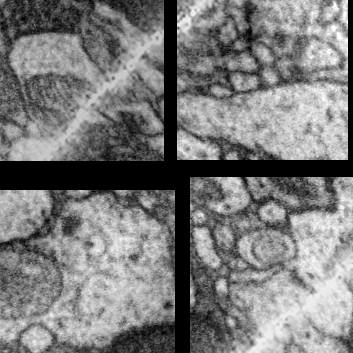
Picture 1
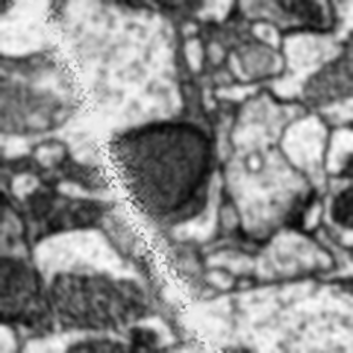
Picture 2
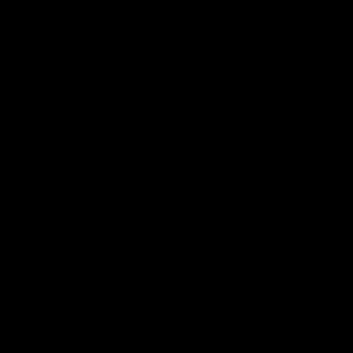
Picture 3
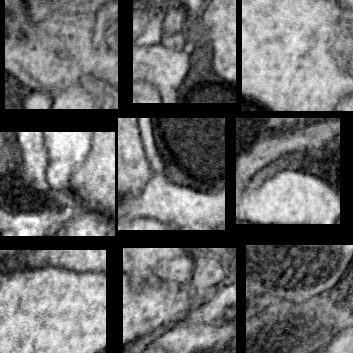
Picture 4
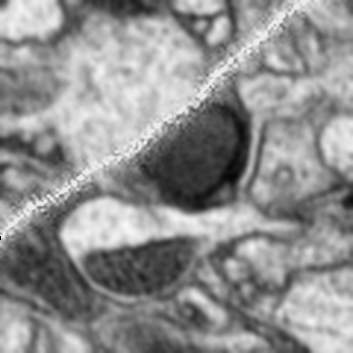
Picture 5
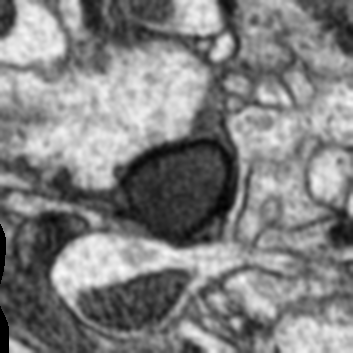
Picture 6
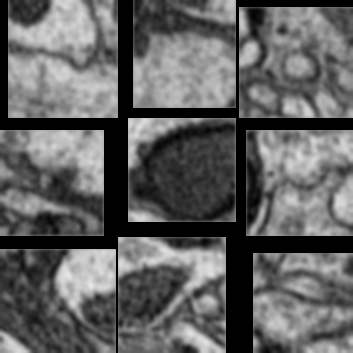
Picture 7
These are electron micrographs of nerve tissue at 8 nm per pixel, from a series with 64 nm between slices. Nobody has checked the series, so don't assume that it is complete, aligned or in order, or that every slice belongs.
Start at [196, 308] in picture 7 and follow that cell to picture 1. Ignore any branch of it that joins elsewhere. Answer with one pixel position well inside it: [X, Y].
[240, 83]

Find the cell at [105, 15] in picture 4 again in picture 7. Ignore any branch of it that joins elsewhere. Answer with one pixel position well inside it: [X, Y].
[330, 109]

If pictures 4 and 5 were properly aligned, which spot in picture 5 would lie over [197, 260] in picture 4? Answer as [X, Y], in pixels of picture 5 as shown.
[219, 259]

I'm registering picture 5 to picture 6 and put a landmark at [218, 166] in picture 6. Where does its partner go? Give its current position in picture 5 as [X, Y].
[231, 134]

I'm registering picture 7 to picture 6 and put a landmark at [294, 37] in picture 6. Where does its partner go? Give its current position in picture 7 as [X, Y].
[321, 50]

